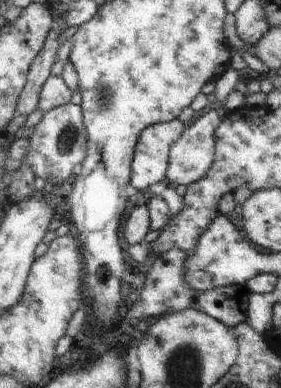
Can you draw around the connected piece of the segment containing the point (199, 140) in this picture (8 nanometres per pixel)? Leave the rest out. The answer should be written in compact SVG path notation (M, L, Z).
M218 110L206 111L202 117L198 117L192 125L184 128L182 137L178 141L172 143L170 147L170 159L168 159L168 169L166 172L166 182L174 183L174 185L189 186L191 183L196 183L198 179L206 177L206 171L212 167L215 153L216 128L220 125L220 117Z

